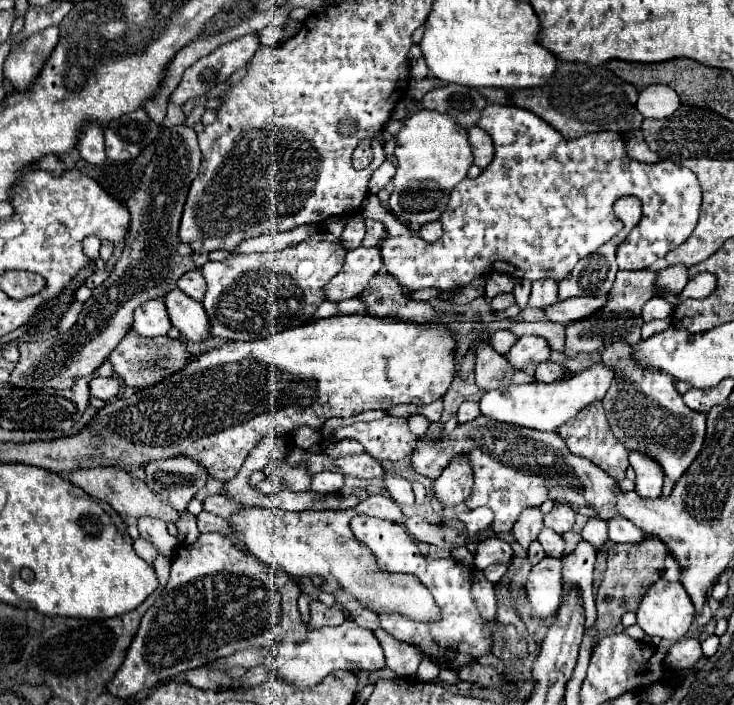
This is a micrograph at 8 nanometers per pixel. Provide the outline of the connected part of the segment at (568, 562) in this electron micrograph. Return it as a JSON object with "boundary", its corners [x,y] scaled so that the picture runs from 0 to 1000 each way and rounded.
{"boundary":[[[790,767],[785,779],[766,790],[766,821],[771,830],[793,833],[794,862],[797,867],[797,889],[813,877],[813,864],[808,845],[809,799],[812,779],[801,767]]]}

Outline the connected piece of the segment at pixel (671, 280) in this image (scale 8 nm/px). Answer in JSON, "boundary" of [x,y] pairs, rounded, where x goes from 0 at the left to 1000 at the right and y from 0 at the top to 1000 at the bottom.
{"boundary":[[[913,376],[894,387],[894,418],[926,418],[932,404],[937,401],[937,379],[935,376]]]}

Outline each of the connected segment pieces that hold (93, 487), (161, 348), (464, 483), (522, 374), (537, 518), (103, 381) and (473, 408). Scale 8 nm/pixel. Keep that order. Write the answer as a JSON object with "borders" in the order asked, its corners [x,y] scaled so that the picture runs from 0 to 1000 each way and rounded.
{"borders":[[[[131,662],[131,665],[106,665],[98,668],[93,674],[87,674],[87,679],[93,679],[95,685],[106,688],[109,694],[114,694],[123,705],[144,711],[147,716],[155,719],[158,728],[172,730],[172,733],[188,733],[188,730],[204,730],[204,733],[223,733],[226,742],[240,742],[240,736],[245,733],[245,728],[240,730],[232,719],[226,719],[223,713],[218,713],[218,708],[199,691],[196,682],[180,677],[177,671],[166,668],[166,665],[153,665],[153,662]]],[[[177,470],[150,504],[150,515],[155,518],[158,532],[174,549],[183,549],[183,552],[193,552],[193,549],[202,549],[202,546],[221,540],[223,535],[229,535],[229,529],[232,532],[240,529],[256,512],[259,512],[259,504],[253,501],[253,492],[245,487],[245,481],[232,481],[226,475],[202,481],[202,478],[191,478],[183,470]]],[[[621,645],[602,668],[602,674],[594,679],[591,696],[594,705],[602,711],[602,716],[624,716],[640,702],[643,688],[646,679],[640,651],[632,645]]],[[[646,484],[646,529],[649,546],[659,555],[676,549],[692,549],[700,543],[725,543],[730,540],[717,526],[706,526],[692,512],[676,501],[662,484]]],[[[717,722],[717,725],[706,733],[703,745],[698,748],[698,759],[700,759],[700,765],[703,765],[714,779],[719,779],[722,770],[730,767],[730,762],[736,759],[738,748],[741,748],[741,745],[738,745],[738,728],[736,728],[736,722]]],[[[125,535],[123,538],[123,560],[139,569],[150,569],[158,563],[163,552],[163,538],[158,535]]],[[[632,569],[621,586],[624,591],[624,600],[638,600],[638,597],[646,597],[649,591],[654,591],[654,580],[651,580],[651,572],[643,572],[643,569]]]]}

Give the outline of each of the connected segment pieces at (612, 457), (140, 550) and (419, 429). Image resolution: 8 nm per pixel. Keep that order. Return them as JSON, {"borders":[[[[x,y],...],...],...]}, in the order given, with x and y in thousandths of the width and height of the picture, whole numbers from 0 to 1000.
{"borders":[[[[812,569],[807,574],[801,574],[798,580],[793,580],[779,597],[768,600],[760,609],[763,620],[771,626],[774,637],[779,637],[779,643],[793,645],[798,651],[804,651],[809,660],[815,660],[820,668],[826,668],[831,677],[837,679],[850,679],[853,677],[853,665],[856,665],[856,637],[850,631],[845,631],[845,626],[839,626],[839,620],[834,617],[826,591],[823,591],[823,580],[820,580],[820,569]]],[[[188,762],[188,765],[183,767],[183,782],[185,782],[196,796],[202,796],[202,799],[207,799],[210,790],[215,787],[215,784],[213,784],[213,776],[210,776],[204,767],[196,767],[193,762]]],[[[561,589],[561,591],[556,594],[556,603],[559,603],[559,611],[561,611],[567,620],[578,620],[580,611],[583,611],[586,597],[583,597],[578,589]]]]}

